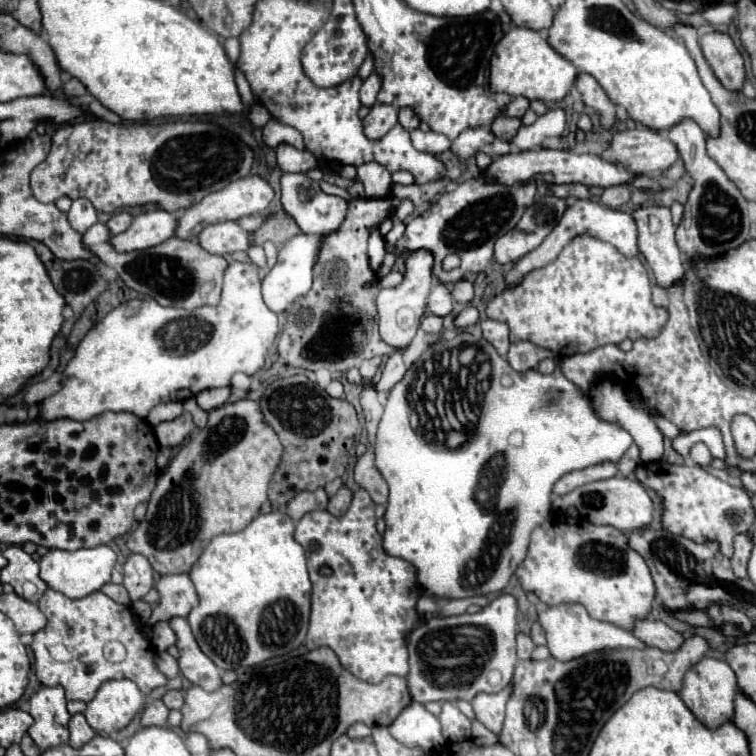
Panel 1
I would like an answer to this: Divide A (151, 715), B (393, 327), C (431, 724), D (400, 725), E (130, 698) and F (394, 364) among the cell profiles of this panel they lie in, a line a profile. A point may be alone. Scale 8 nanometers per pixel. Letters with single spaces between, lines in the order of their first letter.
A
B
C D
E
F

